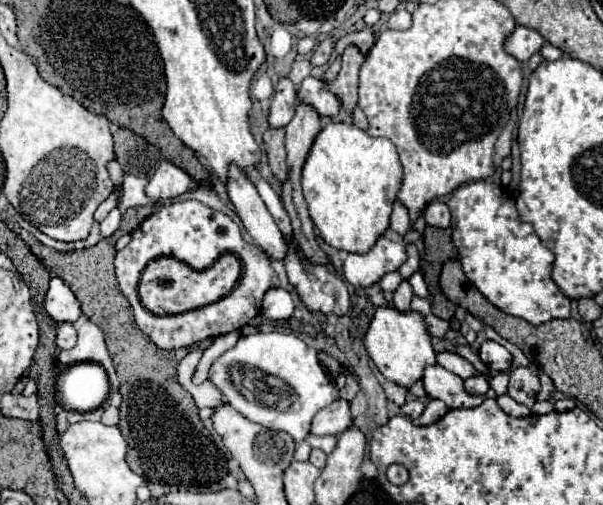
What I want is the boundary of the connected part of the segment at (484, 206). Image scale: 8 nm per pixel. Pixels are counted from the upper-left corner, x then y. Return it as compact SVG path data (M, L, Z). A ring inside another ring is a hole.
M469 182L449 198L453 244L459 250L465 276L499 310L523 318L529 324L543 324L553 318L569 318L571 302L551 280L553 254L547 250L533 226L519 218L515 200L503 186L491 182Z

